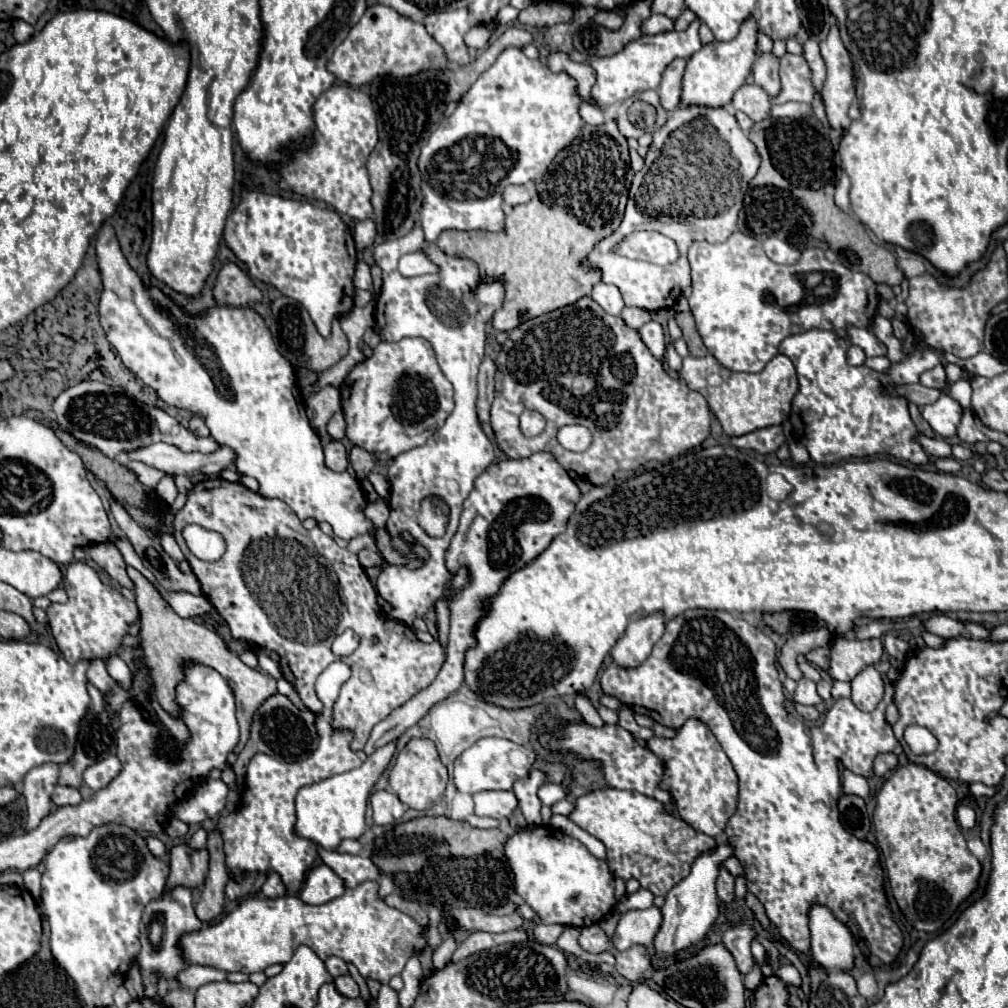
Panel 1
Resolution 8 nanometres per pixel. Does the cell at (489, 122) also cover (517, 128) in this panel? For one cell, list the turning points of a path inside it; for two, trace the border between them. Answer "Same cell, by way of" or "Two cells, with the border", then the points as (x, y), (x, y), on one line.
Same cell, by way of (504, 120)

